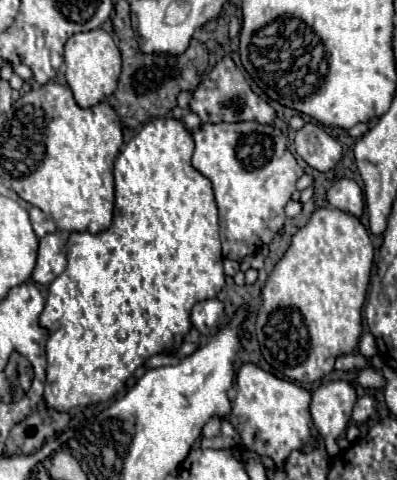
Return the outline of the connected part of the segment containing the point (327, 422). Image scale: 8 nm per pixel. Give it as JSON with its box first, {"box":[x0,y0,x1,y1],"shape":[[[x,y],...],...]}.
{"box":[311,380,357,458],"shape":[[[331,380],[321,384],[311,398],[311,416],[315,428],[325,438],[327,453],[331,458],[339,456],[337,436],[345,432],[351,420],[351,408],[357,400],[355,388],[345,380]]]}

